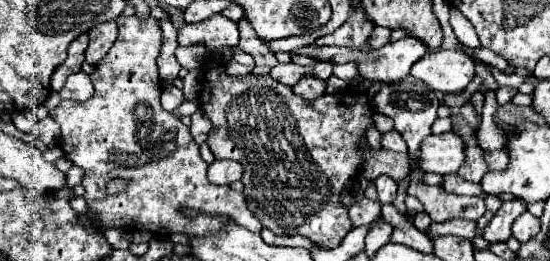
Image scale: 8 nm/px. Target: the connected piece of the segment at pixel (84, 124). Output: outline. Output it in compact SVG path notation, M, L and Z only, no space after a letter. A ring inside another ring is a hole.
M120 16L116 42L90 74L94 82L92 98L86 102L62 102L62 106L58 106L52 112L52 118L60 124L62 130L60 146L66 158L72 160L74 166L80 166L84 170L82 178L82 186L86 188L84 196L90 196L90 200L86 200L88 216L96 218L102 230L134 228L134 230L148 230L156 236L170 236L174 232L194 234L194 236L218 234L228 220L248 228L250 232L260 232L262 224L248 210L242 192L234 192L228 186L216 186L206 178L208 164L202 160L198 144L190 136L190 128L160 106L162 86L156 64L160 48L162 48L162 30L156 18L138 20L138 16ZM112 178L130 180L128 190L118 196L106 196L106 182ZM186 208L196 210L198 216L186 218L184 216Z

